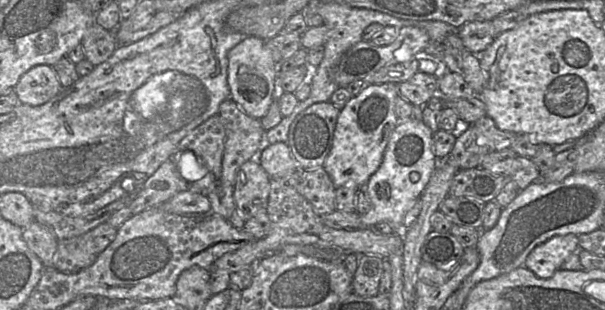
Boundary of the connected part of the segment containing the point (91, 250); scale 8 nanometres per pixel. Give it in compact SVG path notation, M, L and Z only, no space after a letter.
M102 223L89 232L58 241L52 267L63 273L77 273L90 267L116 238L118 229Z

